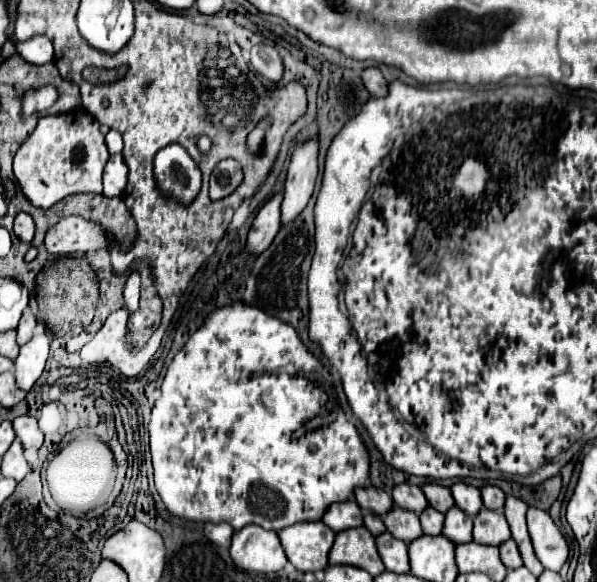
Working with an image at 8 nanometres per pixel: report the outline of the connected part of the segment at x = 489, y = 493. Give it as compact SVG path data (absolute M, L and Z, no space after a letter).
M484 485L480 489L480 493L482 493L482 503L484 503L486 509L498 509L500 511L504 507L506 495L504 495L502 489L498 489L494 485Z

